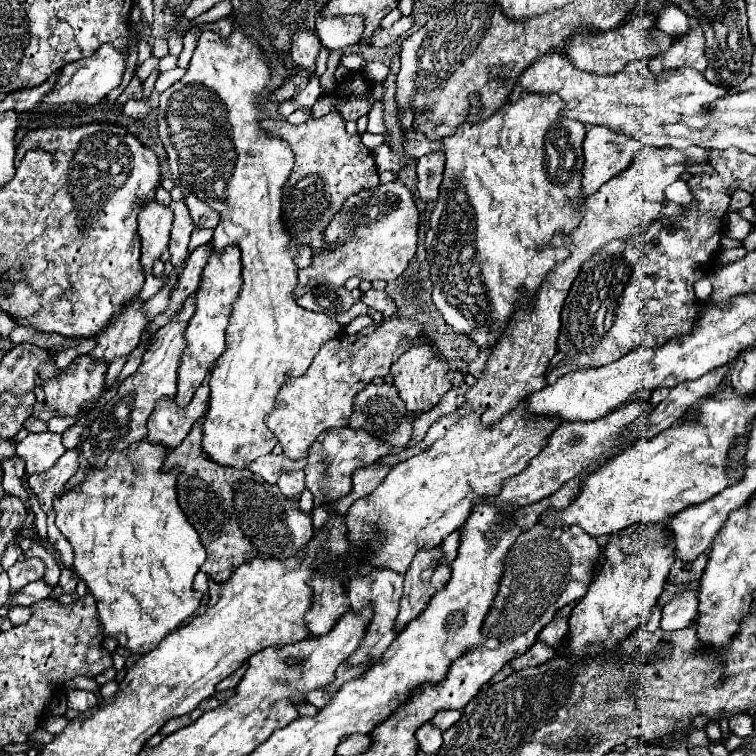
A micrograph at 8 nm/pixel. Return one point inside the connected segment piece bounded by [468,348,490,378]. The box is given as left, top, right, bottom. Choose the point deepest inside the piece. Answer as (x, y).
(476, 367)

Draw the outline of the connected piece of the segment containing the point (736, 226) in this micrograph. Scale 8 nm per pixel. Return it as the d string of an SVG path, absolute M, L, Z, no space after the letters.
M737 212L727 214L727 226L725 226L725 234L727 236L747 236L751 230L749 222L743 220Z

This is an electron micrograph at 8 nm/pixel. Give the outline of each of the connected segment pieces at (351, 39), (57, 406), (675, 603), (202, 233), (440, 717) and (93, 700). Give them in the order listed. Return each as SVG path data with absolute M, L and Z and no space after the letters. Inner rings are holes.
M317 16L315 26L321 44L327 50L341 50L361 40L361 34L365 30L365 20L361 16L331 16L331 18Z
M89 354L77 356L67 370L43 382L45 404L61 416L81 414L81 404L105 390L107 362L93 360Z
M683 590L675 594L665 606L663 606L663 618L661 628L665 630L681 630L693 624L693 618L697 618L697 592Z
M213 229L194 230L191 235L189 246L188 246L189 253L191 253L197 247L210 242L213 238L213 232L214 232Z
M441 710L441 712L435 714L435 718L433 718L431 722L433 722L441 732L445 732L445 730L451 728L459 718L461 718L461 712L457 712L457 710Z
M73 690L67 696L67 706L77 710L77 712L85 712L89 708L97 706L97 696L93 692L85 692L85 690Z

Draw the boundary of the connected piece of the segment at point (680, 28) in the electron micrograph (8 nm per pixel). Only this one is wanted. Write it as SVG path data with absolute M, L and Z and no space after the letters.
M667 4L659 14L661 30L669 36L681 36L681 32L689 30L689 16L673 4Z

